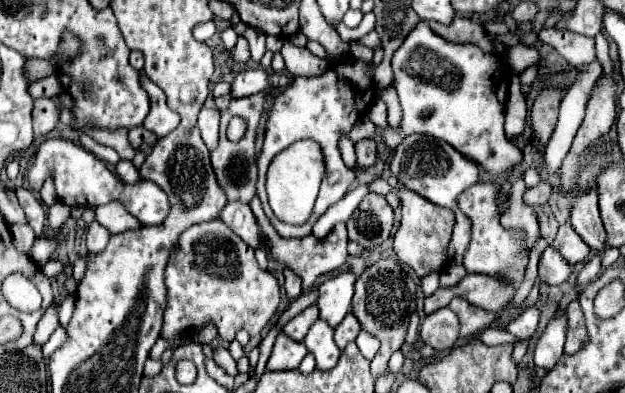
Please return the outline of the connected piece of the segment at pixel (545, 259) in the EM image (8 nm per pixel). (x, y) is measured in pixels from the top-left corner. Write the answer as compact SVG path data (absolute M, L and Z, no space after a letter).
M551 244L541 255L540 268L538 268L538 278L550 286L560 286L564 284L572 274L572 266L564 262L564 258L556 252Z

